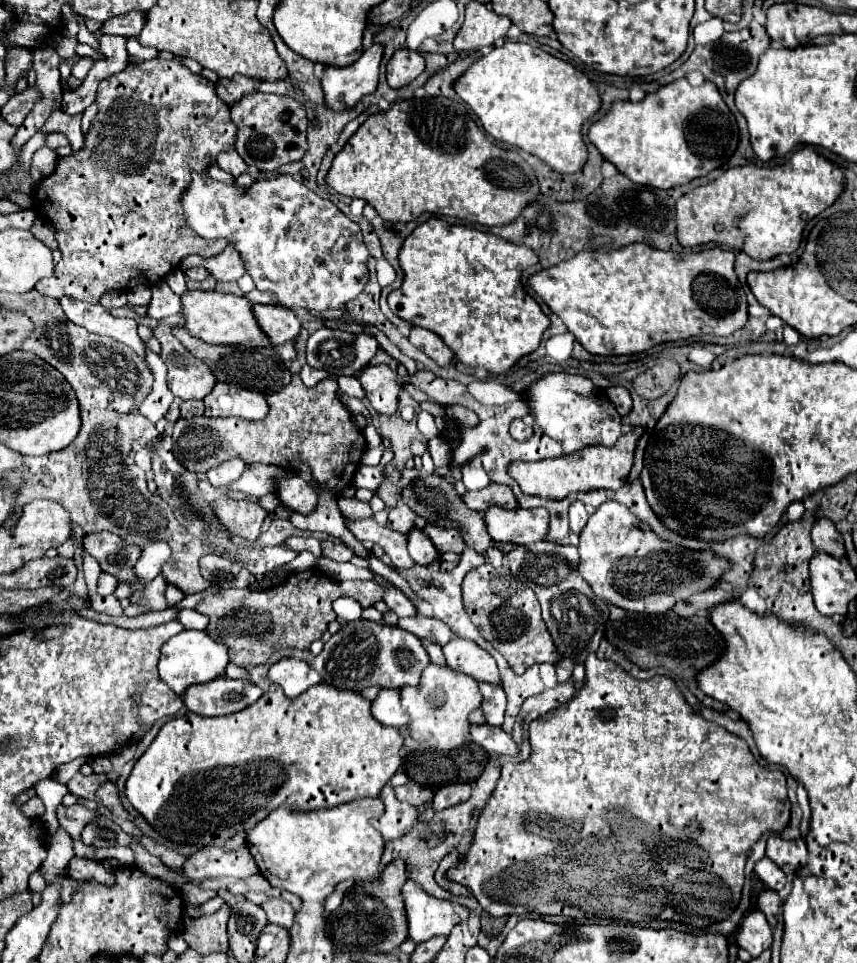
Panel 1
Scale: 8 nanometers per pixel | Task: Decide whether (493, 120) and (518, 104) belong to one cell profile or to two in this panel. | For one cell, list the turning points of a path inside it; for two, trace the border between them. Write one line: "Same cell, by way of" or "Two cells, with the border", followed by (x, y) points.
Same cell, by way of (495, 120)

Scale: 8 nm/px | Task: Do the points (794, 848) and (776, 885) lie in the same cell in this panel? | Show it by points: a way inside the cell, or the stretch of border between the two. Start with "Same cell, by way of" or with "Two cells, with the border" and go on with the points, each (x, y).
Two cells, with the border (766, 856), (771, 861), (773, 861), (773, 863), (776, 863), (786, 873), (786, 875)

